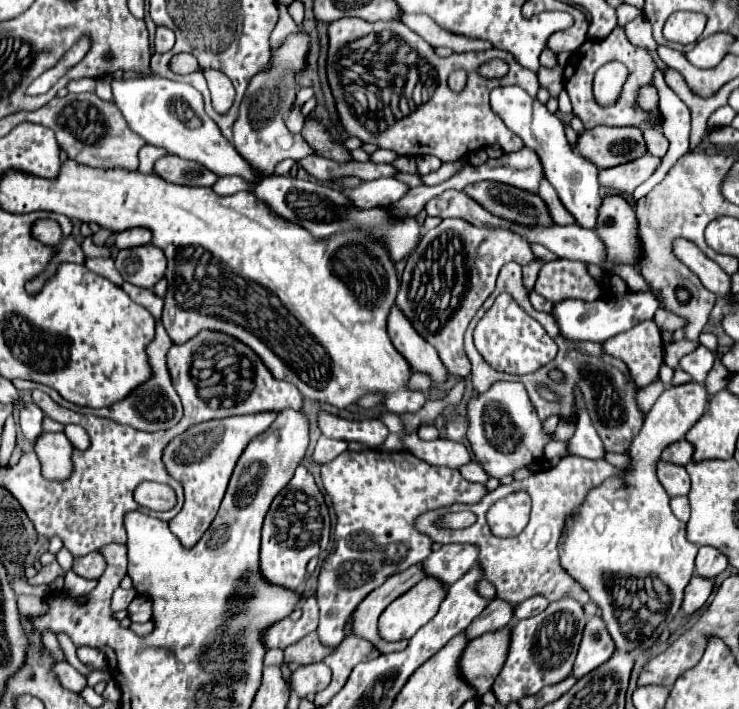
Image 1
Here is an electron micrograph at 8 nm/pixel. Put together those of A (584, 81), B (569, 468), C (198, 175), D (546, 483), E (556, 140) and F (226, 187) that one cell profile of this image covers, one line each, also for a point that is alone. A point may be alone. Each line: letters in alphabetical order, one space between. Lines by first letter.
A
B D
C
E
F

